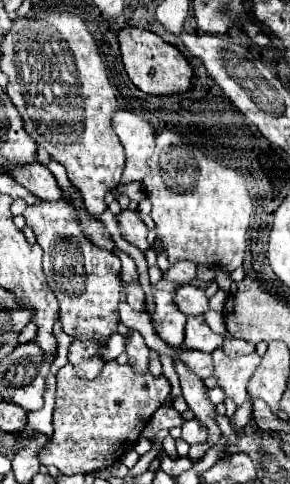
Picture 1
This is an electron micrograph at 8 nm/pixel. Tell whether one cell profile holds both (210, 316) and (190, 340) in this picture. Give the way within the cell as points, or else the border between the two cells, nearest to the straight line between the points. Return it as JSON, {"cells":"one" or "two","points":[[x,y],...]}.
{"cells":"two","points":[[203,316],[207,325],[209,325],[209,327],[215,333],[218,333],[219,335],[227,335]]}

